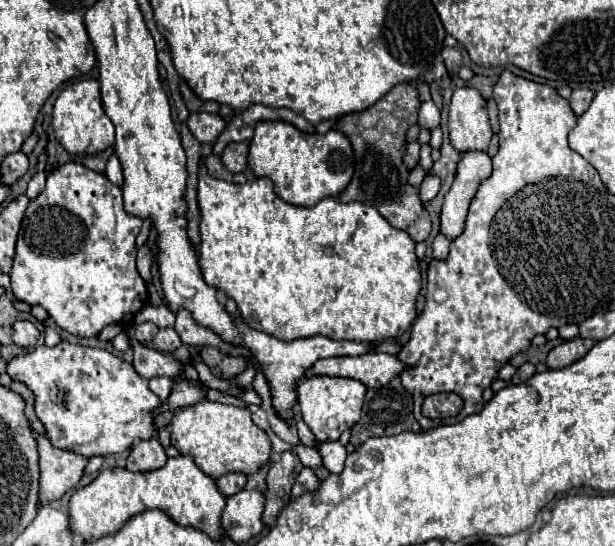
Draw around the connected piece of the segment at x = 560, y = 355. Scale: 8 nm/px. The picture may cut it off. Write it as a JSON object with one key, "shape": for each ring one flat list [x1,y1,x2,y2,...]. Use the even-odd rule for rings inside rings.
{"shape":[[574,337,570,341,564,341,560,345,556,345,548,357,546,357,546,365,550,369,562,369,568,367,572,363,576,363,578,359,582,359,588,353,588,345,582,337]]}

